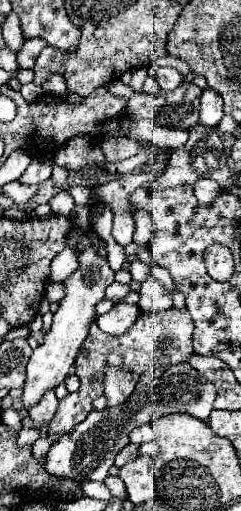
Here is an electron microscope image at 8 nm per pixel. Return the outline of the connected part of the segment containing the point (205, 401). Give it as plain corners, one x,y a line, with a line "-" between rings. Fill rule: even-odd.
188,363
170,365
160,379
152,379
152,383
144,389
144,393
132,393
126,405
118,409
106,407
104,411
92,411
80,425
76,425
70,433
62,435
58,443
52,443
46,455
46,471
58,479
66,477
72,481
104,481
108,469
114,465
114,457
130,443
128,433
134,427
152,423
154,419
166,413
186,411
198,419
208,419
214,409
212,403
216,399
216,389
210,381
206,381
194,367

